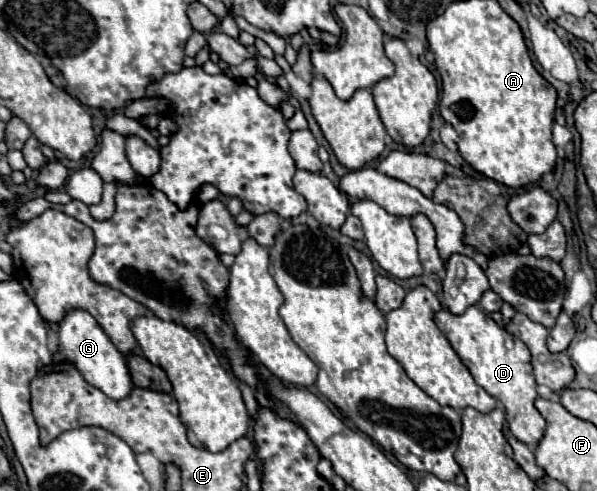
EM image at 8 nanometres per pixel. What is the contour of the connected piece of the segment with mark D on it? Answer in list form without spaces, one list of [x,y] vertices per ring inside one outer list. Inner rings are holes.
[[[468,307],[468,311],[464,315],[452,315],[450,311],[442,309],[440,313],[436,313],[434,321],[436,321],[438,329],[450,341],[450,345],[456,351],[456,355],[460,357],[460,361],[472,373],[474,381],[486,393],[490,393],[494,399],[498,399],[504,405],[512,435],[518,441],[522,441],[534,449],[544,435],[546,421],[534,407],[538,393],[536,393],[536,381],[534,381],[532,365],[530,365],[528,347],[522,341],[514,339],[504,327],[494,323],[478,307]]]

